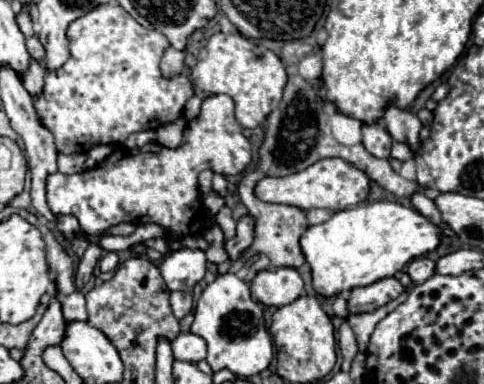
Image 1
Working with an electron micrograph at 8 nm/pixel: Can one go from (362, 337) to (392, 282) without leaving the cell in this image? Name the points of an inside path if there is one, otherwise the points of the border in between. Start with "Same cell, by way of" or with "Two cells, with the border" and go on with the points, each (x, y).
Two cells, with the border (349, 314), (375, 311), (378, 307), (382, 307), (382, 305), (386, 305), (386, 303), (389, 303), (390, 301), (397, 299), (404, 292)

